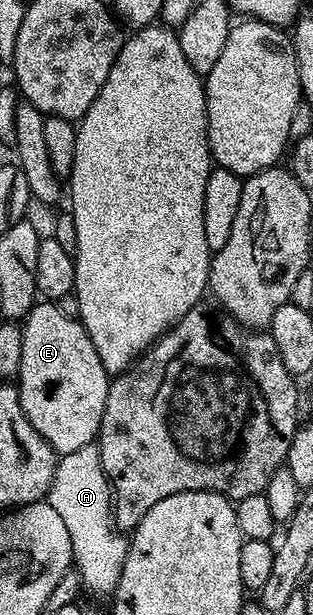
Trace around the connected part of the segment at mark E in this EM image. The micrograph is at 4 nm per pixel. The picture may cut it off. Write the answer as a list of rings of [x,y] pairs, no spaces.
[[[55,301],[36,302],[27,318],[22,320],[21,369],[17,376],[17,386],[21,409],[25,409],[29,425],[33,425],[33,429],[45,437],[56,456],[62,457],[96,442],[111,379],[105,365],[101,365],[101,357],[97,357],[97,349],[93,349],[93,341],[82,323],[74,314],[66,315],[59,307],[62,306]]]

